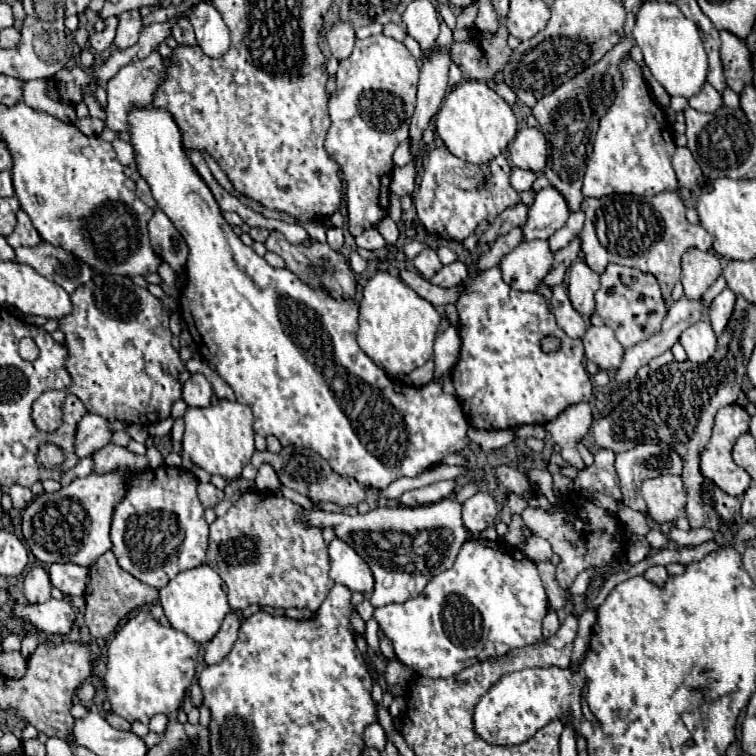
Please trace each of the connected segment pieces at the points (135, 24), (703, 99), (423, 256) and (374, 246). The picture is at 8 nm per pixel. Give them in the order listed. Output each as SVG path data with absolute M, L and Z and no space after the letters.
M138 9L120 13L118 15L118 29L116 29L114 45L118 49L128 49L128 47L136 45L136 41L140 37L140 29L142 29L142 17L140 17Z
M704 83L702 91L698 95L694 95L692 99L688 99L688 103L696 111L714 113L714 111L718 111L722 107L722 95L710 83Z
M424 249L422 253L418 253L418 255L412 259L412 263L414 263L416 271L418 271L424 279L432 279L434 273L442 267L442 263L440 263L440 259L438 259L438 255L436 255L434 249Z
M368 229L362 235L356 237L356 245L362 249L370 249L370 251L380 251L386 249L386 243L382 239L382 235L376 229Z

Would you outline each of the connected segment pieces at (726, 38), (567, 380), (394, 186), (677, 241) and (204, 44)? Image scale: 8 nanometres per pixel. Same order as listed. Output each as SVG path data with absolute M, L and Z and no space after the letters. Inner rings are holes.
M722 31L720 39L722 39L720 59L724 65L726 83L736 93L740 93L740 87L744 87L744 79L752 81L752 61L750 61L748 47L742 39L736 39L736 35L728 31Z
M492 267L466 283L456 307L460 315L458 333L462 347L450 375L470 425L474 425L474 403L476 407L482 407L482 421L486 421L482 427L476 425L476 429L498 431L526 423L546 425L570 405L590 401L592 385L584 367L582 341L570 339L560 331L548 301L542 295L514 291L504 283L500 267ZM544 335L562 339L560 351L542 353L540 339Z
M412 163L408 167L402 169L394 169L392 173L392 183L390 183L390 191L402 199L406 195L412 195L416 189L416 169L412 167Z
M664 191L654 197L636 197L636 195L612 195L604 199L584 199L582 211L586 213L582 237L582 251L586 253L586 263L592 271L602 273L606 265L618 263L642 273L652 273L658 279L664 301L672 299L672 287L680 281L680 257L688 247L698 247L701 251L712 251L713 237L700 225L692 225L686 219L686 207L674 191Z
M200 1L188 15L198 45L208 57L222 57L230 47L230 33L220 13L206 1Z

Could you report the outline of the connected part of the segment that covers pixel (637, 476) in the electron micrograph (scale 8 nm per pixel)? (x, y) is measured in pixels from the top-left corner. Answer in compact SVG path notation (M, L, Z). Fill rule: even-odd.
M636 445L634 449L616 455L614 467L620 479L622 503L634 511L646 513L646 503L640 495L642 483L666 473L680 475L682 459L660 445Z

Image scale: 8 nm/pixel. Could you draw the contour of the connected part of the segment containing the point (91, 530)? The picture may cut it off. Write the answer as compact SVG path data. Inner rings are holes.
M136 467L130 471L110 471L104 475L90 473L88 477L74 479L70 485L56 493L42 493L22 513L22 535L34 557L46 565L76 563L90 567L100 555L112 549L110 525L116 505L126 497L128 477L142 473Z

